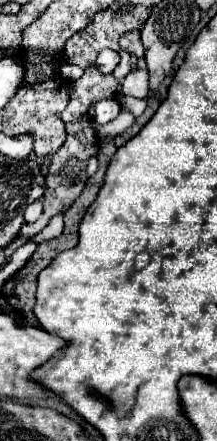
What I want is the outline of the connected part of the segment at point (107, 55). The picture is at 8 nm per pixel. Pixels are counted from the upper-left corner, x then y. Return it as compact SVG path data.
M104 49L98 59L96 59L96 67L102 71L102 73L112 73L116 69L116 65L120 63L120 55L116 51L110 51L110 49Z

